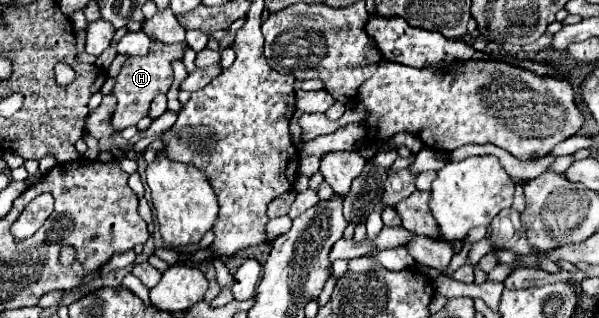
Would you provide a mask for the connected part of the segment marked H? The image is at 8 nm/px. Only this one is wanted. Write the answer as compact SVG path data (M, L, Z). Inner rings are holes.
M152 40L150 52L146 56L128 58L124 62L118 76L114 78L116 84L114 84L114 90L112 90L112 96L116 96L116 100L118 100L116 110L114 110L112 118L110 118L110 124L114 128L114 136L118 136L128 126L136 126L140 118L148 116L148 108L150 108L150 102L154 100L154 96L156 94L166 94L170 84L172 84L172 62L182 60L182 56L184 56L184 52L188 48L190 46L186 42L164 44L160 40Z

